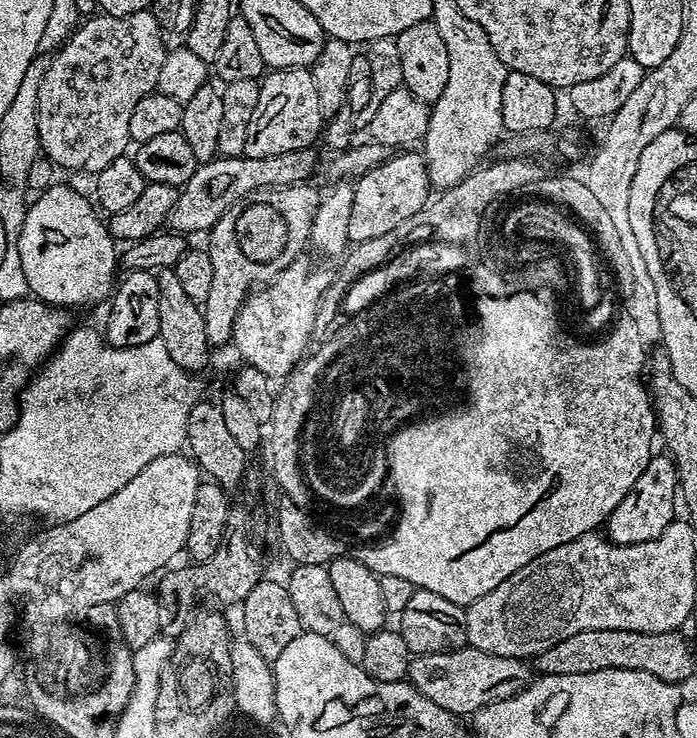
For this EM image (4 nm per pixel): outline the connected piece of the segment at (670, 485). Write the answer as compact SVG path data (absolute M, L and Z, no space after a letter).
M653 455L652 460L642 470L638 482L618 502L618 506L608 516L606 521L606 535L614 544L637 544L650 542L666 530L672 521L677 519L676 504L678 508L678 493L680 490L680 474L676 471L676 461L671 455Z

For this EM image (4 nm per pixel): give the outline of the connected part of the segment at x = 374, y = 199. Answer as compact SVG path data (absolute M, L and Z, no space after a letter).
M404 150L389 157L389 160L374 166L364 176L355 181L352 193L354 202L348 223L349 241L361 244L366 238L382 238L394 226L409 223L420 212L425 211L428 191L434 185L428 175L428 164L416 150Z

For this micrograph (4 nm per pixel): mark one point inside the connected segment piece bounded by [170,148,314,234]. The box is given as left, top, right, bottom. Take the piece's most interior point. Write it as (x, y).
(217, 184)

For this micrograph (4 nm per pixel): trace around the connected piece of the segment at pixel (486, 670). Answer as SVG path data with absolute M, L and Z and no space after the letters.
M465 646L446 654L413 656L408 667L407 683L430 698L434 706L442 706L442 710L457 718L468 718L482 706L490 706L518 694L533 676L533 669L523 660L502 658L498 654L486 654L486 650Z

